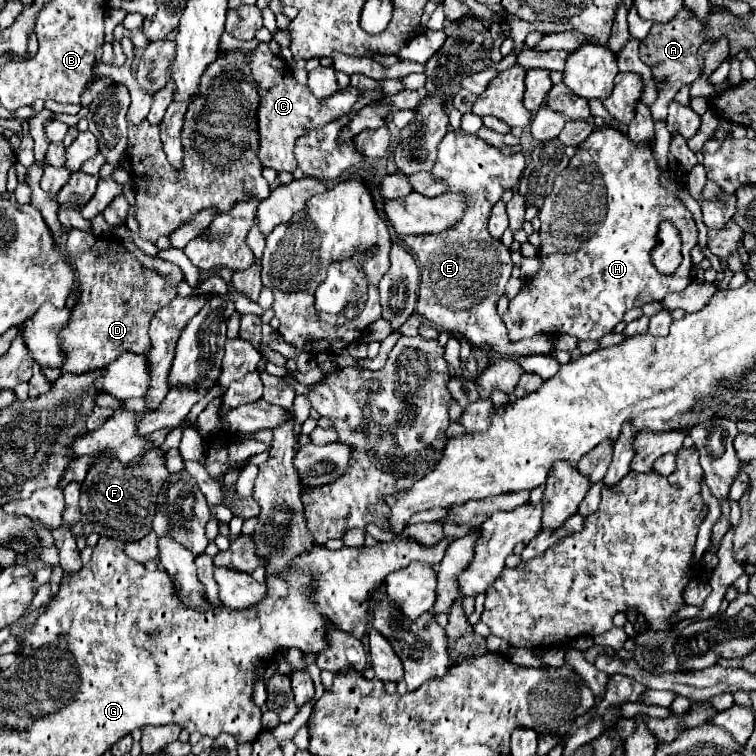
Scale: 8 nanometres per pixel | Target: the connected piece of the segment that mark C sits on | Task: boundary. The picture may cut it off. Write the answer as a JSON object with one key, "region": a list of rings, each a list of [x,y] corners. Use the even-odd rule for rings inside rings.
{"region":[[[259,44],[253,52],[247,52],[247,62],[251,66],[251,76],[259,88],[259,108],[257,108],[257,126],[259,126],[259,148],[257,156],[263,166],[269,166],[277,172],[287,170],[293,172],[297,168],[297,160],[293,156],[295,140],[313,128],[321,128],[323,124],[343,116],[355,100],[359,98],[359,90],[347,86],[339,90],[335,96],[327,100],[315,100],[309,88],[299,84],[293,74],[287,70],[289,64],[275,56],[267,44]]]}

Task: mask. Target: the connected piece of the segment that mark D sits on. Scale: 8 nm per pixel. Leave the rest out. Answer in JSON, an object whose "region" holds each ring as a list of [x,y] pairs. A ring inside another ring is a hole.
{"region":[[[71,230],[69,234],[67,256],[73,262],[83,290],[71,312],[71,320],[59,332],[59,346],[65,352],[61,374],[85,374],[99,370],[111,364],[111,360],[117,360],[123,352],[149,352],[149,322],[157,310],[177,296],[175,286],[163,280],[157,272],[145,270],[134,254],[119,250],[121,246],[111,236],[97,238],[91,246],[87,246],[87,232]]]}

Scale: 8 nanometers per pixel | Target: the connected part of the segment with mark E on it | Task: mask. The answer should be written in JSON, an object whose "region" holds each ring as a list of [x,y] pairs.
{"region":[[[461,130],[457,132],[449,132],[441,144],[439,144],[439,152],[437,152],[437,160],[435,166],[431,170],[431,176],[435,180],[441,180],[443,184],[447,184],[449,192],[457,192],[463,194],[467,206],[465,212],[461,216],[459,222],[455,222],[451,228],[437,232],[437,234],[423,234],[423,236],[401,236],[399,240],[417,256],[417,264],[421,270],[421,290],[419,290],[419,300],[417,300],[417,314],[423,316],[427,322],[435,324],[441,330],[459,330],[471,344],[475,346],[483,346],[489,344],[491,352],[483,352],[489,358],[499,358],[499,356],[509,356],[509,358],[519,358],[519,356],[529,356],[529,354],[549,354],[553,350],[551,338],[547,334],[539,334],[533,336],[531,340],[519,340],[517,344],[509,342],[507,338],[507,328],[501,320],[501,316],[497,314],[497,300],[503,296],[505,292],[505,284],[511,278],[511,252],[509,248],[505,248],[501,244],[501,240],[493,238],[487,232],[487,218],[491,208],[501,200],[503,192],[507,188],[515,188],[519,184],[519,176],[525,168],[525,158],[523,154],[515,154],[515,156],[503,156],[499,152],[499,148],[479,140],[473,134],[465,134]]]}

